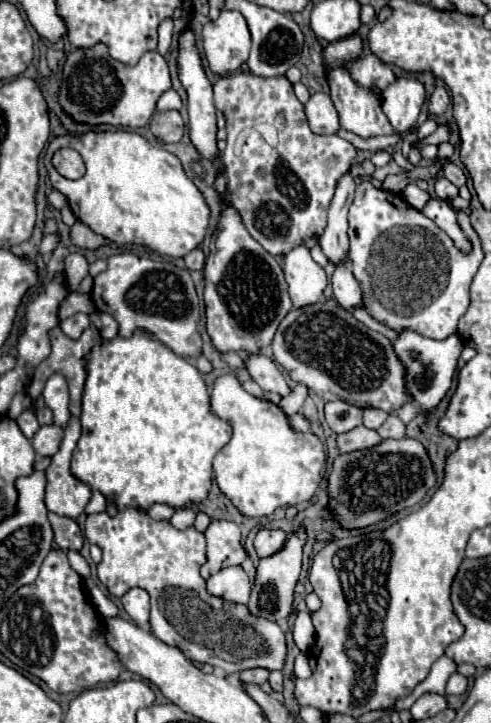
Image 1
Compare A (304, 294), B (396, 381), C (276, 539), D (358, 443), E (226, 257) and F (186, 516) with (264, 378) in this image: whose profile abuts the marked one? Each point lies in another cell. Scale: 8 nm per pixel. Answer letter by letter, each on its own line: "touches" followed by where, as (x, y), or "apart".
A: apart
B: touches (281, 368)
C: apart
D: apart
E: touches (254, 354)
F: apart

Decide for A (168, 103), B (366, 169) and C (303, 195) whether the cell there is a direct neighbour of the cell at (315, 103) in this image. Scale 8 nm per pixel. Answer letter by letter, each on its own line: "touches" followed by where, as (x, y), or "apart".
A: apart
B: apart
C: touches (310, 126)

